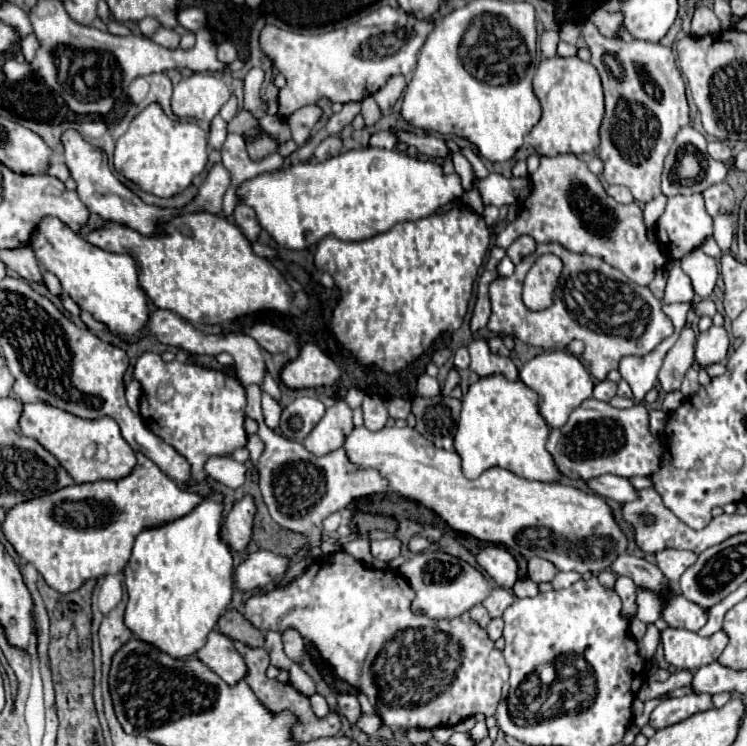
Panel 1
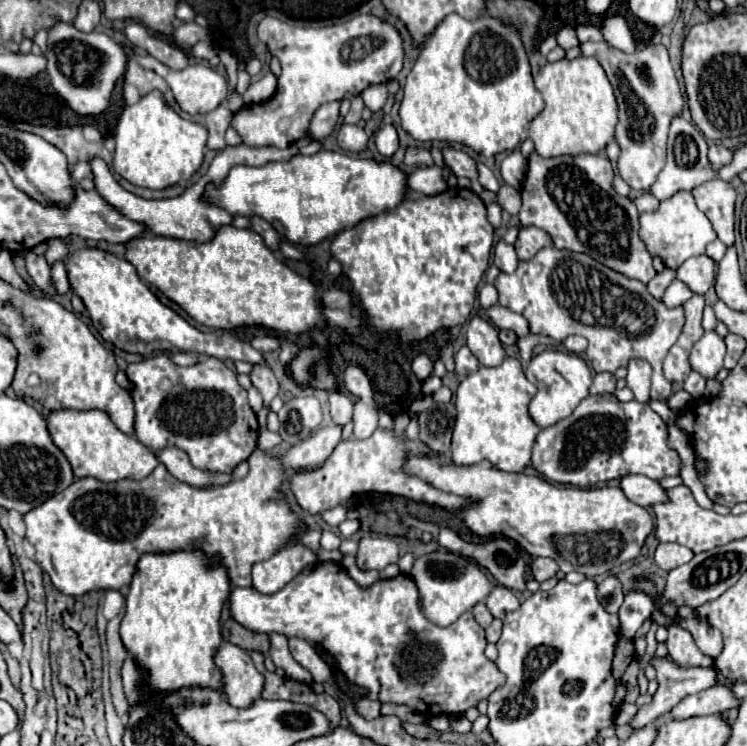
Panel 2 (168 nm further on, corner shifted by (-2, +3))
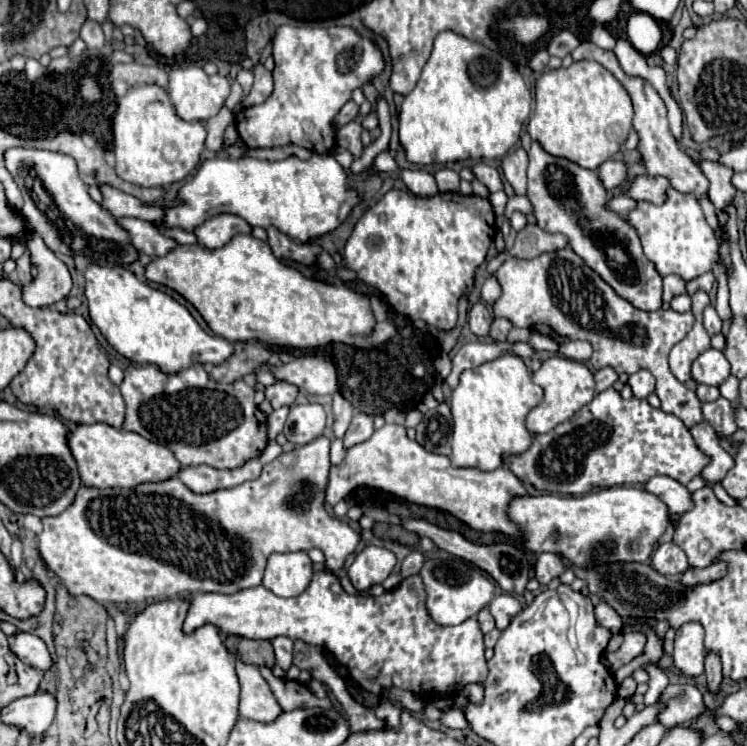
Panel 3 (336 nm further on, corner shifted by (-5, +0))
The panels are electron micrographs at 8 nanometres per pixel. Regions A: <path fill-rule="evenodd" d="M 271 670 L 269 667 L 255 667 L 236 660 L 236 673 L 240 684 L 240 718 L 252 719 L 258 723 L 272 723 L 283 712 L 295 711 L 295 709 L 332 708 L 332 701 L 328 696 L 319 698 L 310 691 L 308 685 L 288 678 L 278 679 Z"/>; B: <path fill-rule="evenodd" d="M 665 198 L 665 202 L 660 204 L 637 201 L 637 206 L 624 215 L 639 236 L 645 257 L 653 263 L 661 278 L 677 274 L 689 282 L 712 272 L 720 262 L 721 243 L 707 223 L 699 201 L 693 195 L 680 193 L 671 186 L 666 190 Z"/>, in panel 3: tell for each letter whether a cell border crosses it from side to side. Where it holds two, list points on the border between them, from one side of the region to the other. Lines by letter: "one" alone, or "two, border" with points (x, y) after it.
A: two, border (258, 667), (260, 675), (284, 711)
B: one

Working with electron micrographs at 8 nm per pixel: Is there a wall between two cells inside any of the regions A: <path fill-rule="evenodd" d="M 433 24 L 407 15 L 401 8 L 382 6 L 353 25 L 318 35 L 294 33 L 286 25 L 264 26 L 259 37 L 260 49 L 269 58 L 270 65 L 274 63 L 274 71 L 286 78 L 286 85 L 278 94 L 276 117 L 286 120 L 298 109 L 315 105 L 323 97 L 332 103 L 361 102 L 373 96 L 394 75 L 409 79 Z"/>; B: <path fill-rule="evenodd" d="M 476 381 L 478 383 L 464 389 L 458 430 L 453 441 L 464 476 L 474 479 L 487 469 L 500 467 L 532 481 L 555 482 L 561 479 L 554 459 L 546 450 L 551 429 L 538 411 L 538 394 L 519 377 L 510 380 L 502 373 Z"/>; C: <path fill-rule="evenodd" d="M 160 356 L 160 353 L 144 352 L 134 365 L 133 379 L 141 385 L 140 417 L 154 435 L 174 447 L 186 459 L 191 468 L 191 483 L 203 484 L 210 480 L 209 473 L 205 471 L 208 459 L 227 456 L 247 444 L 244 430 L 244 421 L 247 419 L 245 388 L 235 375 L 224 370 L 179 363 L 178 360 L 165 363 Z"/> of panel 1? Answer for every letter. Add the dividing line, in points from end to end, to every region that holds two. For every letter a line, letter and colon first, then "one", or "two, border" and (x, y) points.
A: one
B: one
C: one

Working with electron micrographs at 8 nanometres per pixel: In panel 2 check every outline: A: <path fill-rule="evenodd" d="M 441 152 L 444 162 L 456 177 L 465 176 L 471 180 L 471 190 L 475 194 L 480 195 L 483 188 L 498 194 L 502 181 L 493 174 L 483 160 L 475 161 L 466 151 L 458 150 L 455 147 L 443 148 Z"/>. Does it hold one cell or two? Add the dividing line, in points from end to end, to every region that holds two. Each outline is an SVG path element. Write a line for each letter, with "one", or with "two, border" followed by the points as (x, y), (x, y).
A: two, border (477, 161), (475, 165), (477, 181), (482, 188)

